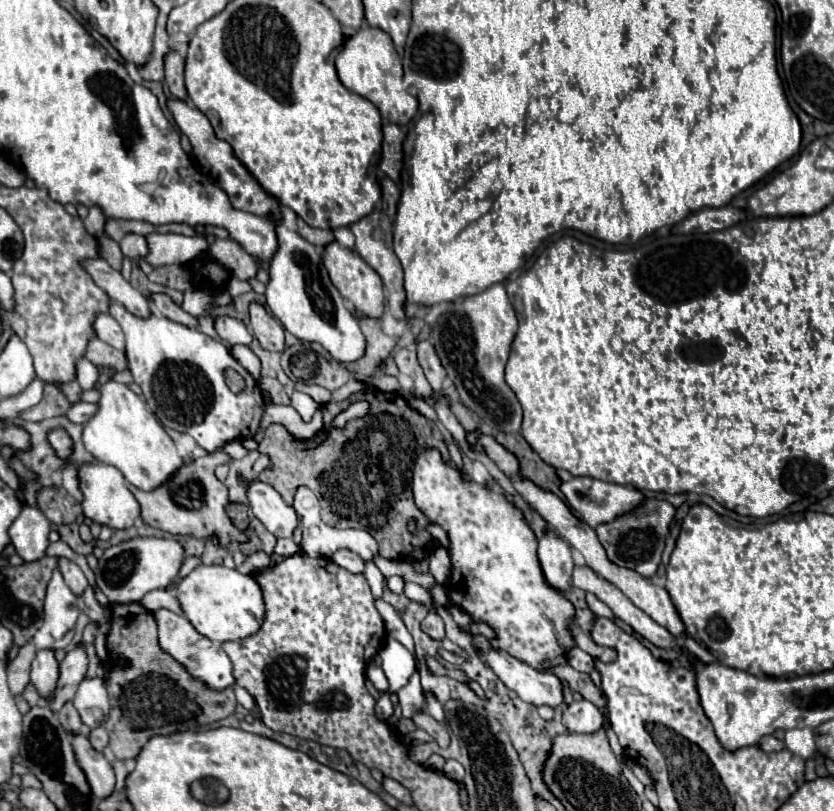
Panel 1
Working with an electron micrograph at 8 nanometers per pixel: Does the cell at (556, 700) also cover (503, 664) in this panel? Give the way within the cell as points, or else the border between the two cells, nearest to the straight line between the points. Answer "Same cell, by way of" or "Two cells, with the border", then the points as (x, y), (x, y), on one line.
Same cell, by way of (555, 700)

